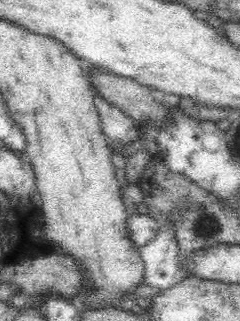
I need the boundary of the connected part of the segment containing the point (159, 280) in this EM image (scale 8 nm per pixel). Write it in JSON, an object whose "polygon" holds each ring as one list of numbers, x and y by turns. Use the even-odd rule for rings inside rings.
{"polygon":[[172,224,162,226,158,236,138,252,146,268,142,284,156,288,160,292,176,286,176,272,180,270,180,266,178,266,178,244,174,238]]}

